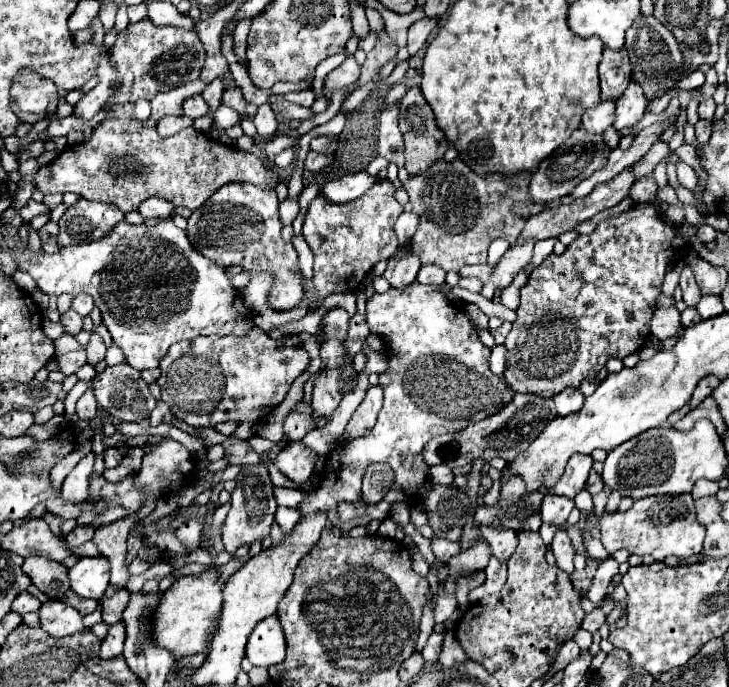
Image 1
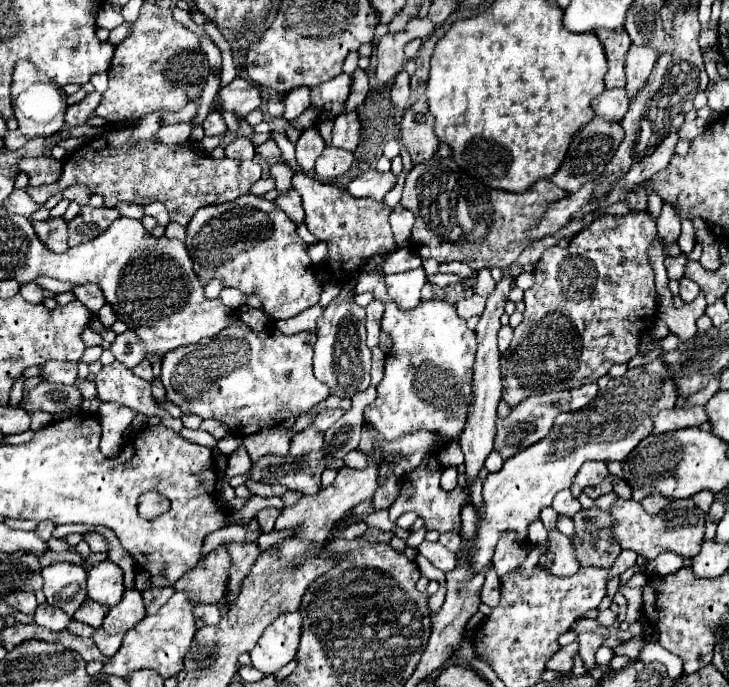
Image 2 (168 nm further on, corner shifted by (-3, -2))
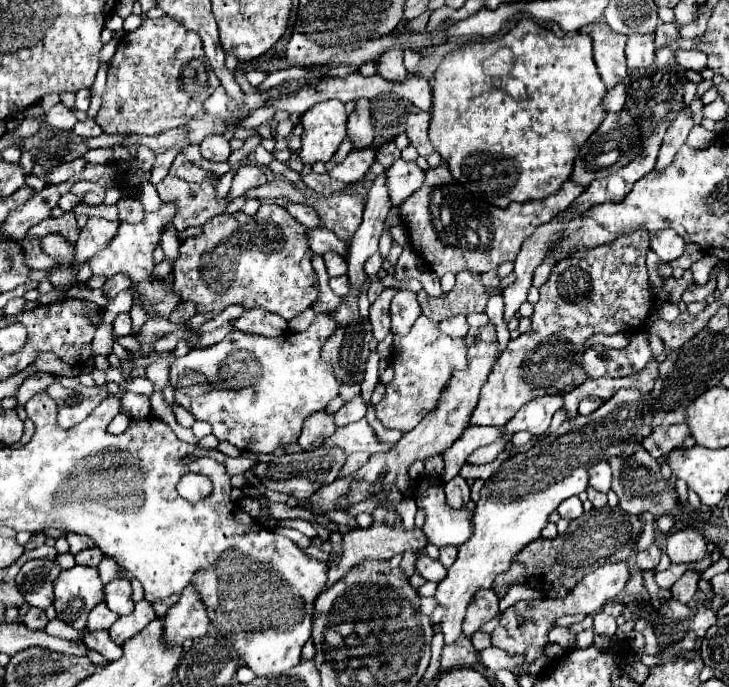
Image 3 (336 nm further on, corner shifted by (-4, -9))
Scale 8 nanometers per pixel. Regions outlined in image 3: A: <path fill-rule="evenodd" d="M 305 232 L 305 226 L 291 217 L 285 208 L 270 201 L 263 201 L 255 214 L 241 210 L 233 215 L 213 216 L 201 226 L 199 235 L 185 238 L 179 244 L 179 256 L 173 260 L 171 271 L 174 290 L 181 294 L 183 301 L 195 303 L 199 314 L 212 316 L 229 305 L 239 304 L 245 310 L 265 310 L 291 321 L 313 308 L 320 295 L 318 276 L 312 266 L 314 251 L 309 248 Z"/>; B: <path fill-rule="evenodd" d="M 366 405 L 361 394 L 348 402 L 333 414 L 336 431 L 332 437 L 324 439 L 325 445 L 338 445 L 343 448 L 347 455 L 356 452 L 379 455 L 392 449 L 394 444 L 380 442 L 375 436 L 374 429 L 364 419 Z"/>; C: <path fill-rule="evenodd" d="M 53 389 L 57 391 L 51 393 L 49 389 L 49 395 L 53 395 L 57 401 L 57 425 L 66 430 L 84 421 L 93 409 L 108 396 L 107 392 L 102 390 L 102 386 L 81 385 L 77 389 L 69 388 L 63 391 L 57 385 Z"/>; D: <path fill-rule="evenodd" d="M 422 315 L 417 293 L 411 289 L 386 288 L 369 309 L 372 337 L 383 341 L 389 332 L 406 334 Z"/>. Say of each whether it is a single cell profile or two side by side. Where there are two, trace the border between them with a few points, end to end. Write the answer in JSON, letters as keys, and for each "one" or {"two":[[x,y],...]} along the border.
{"A":"one","B":{"two":[[363,419],[361,418],[336,428]]},"C":"one","D":{"two":[[395,289],[389,303],[391,331]]}}

